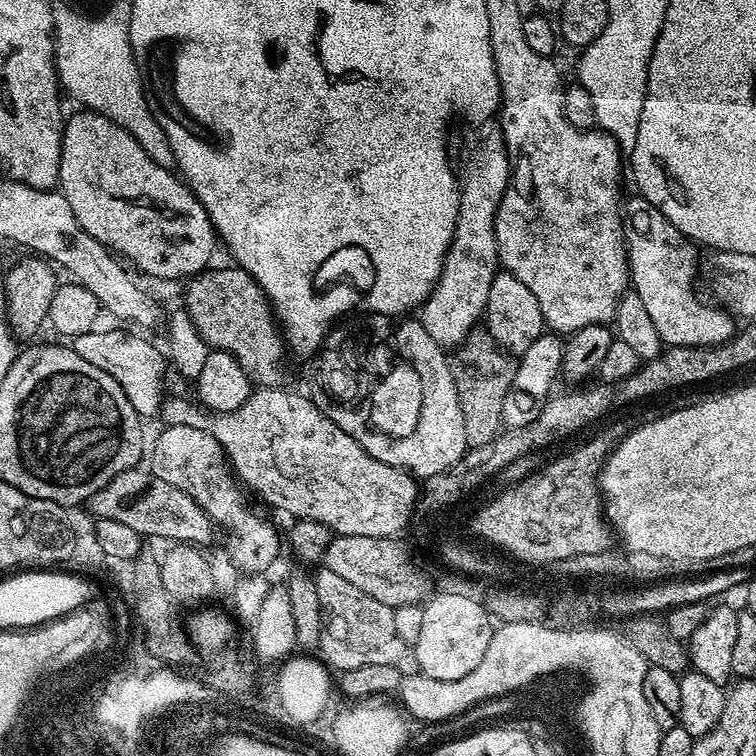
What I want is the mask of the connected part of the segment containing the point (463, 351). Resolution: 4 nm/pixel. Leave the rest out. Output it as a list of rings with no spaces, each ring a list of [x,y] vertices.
[[[476,328],[459,348],[455,349],[449,364],[462,406],[463,421],[466,422],[469,447],[477,448],[497,441],[498,430],[502,428],[503,423],[505,396],[512,388],[513,380],[516,377],[517,359],[507,351],[500,349],[487,329]]]

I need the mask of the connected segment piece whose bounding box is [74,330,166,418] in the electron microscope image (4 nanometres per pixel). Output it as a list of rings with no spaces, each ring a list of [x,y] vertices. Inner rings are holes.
[[[93,330],[84,335],[75,337],[74,350],[86,362],[92,366],[98,366],[98,370],[106,370],[118,386],[130,398],[130,406],[142,418],[155,417],[159,413],[162,401],[165,399],[164,392],[164,360],[160,352],[148,340],[140,336],[127,336],[124,332],[99,332]]]

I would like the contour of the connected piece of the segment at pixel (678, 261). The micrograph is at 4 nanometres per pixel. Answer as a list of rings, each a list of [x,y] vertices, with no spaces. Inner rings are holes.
[[[636,194],[633,195],[633,200],[626,204],[626,243],[628,246],[628,267],[630,269],[630,280],[634,285],[635,295],[642,298],[642,302],[648,310],[650,310],[650,318],[654,318],[654,326],[658,326],[658,332],[660,339],[665,345],[678,347],[706,347],[713,344],[721,344],[726,340],[729,340],[734,335],[734,327],[732,328],[732,320],[723,312],[720,308],[711,308],[708,304],[703,304],[700,301],[700,296],[696,293],[696,251],[698,251],[697,245],[688,237],[681,234],[678,230],[678,226],[674,226],[674,222],[667,220],[662,214],[660,208],[655,208],[649,200],[645,200],[643,196]]]

